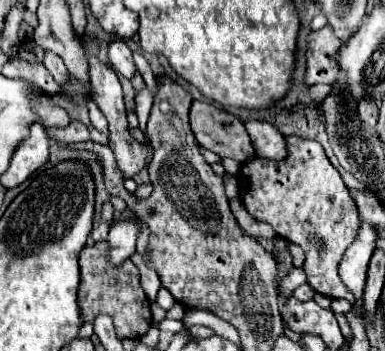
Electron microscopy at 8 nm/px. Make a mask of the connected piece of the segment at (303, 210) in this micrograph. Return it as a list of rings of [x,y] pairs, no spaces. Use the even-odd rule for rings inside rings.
[[[287,138],[287,150],[289,156],[285,162],[269,162],[261,158],[245,162],[237,176],[241,180],[239,198],[251,216],[269,222],[281,238],[287,238],[305,250],[307,258],[303,270],[307,274],[307,282],[311,274],[309,286],[315,292],[329,298],[345,298],[353,304],[351,292],[339,280],[337,266],[359,230],[357,206],[353,206],[347,186],[317,142]],[[311,238],[319,238],[323,242],[321,252],[311,244]]]

